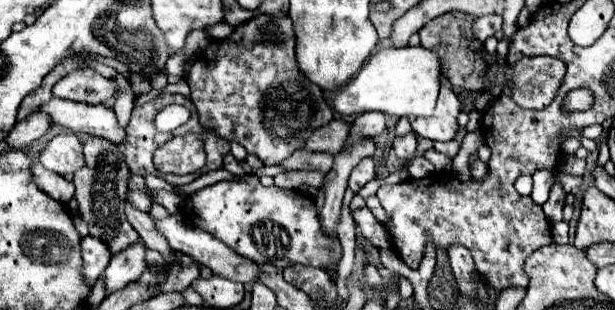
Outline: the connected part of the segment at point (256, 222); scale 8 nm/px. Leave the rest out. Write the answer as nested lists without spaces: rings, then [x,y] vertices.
[[[246,174],[242,180],[224,180],[194,192],[188,196],[184,212],[194,226],[208,230],[228,248],[258,264],[272,264],[280,270],[294,264],[318,268],[328,268],[330,264],[330,254],[326,252],[330,242],[320,228],[316,204],[296,190],[264,188],[256,176]]]

